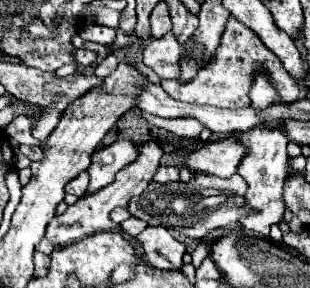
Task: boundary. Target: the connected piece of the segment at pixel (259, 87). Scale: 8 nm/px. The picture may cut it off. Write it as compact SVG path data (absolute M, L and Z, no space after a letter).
M256 74L256 82L250 90L250 98L252 98L252 106L254 108L266 108L274 102L280 102L276 96L274 86L268 82L266 74Z

